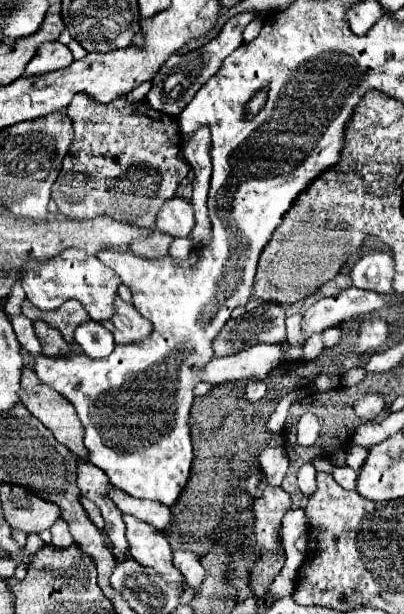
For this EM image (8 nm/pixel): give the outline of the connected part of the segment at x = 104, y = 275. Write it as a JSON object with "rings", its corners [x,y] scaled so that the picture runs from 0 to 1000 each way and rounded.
{"rings":[[[173,402],[109,425],[79,422],[54,432],[40,454],[54,461],[69,490],[99,503],[144,503],[158,490],[193,487],[233,523],[277,520],[287,513],[287,484],[302,454],[238,415],[218,415],[203,406]]]}

